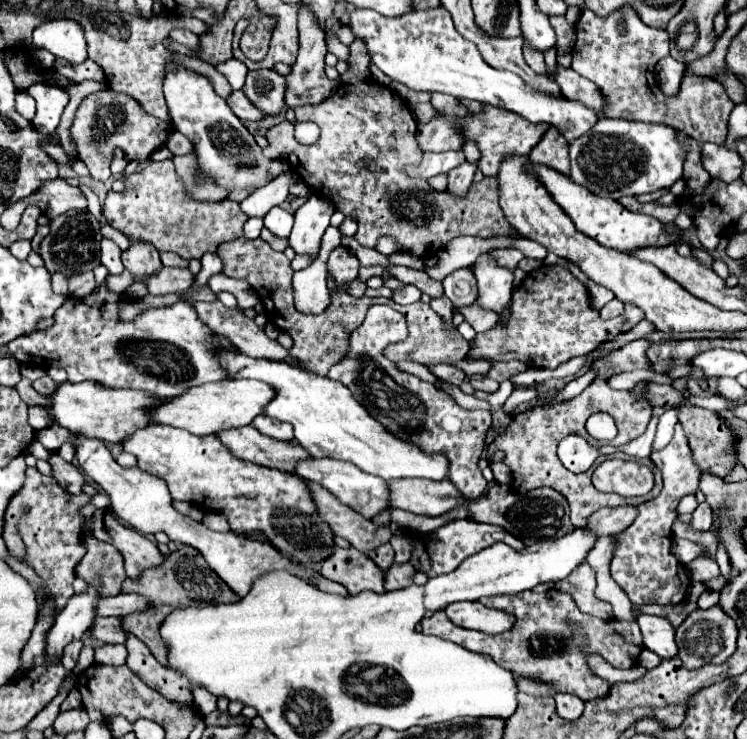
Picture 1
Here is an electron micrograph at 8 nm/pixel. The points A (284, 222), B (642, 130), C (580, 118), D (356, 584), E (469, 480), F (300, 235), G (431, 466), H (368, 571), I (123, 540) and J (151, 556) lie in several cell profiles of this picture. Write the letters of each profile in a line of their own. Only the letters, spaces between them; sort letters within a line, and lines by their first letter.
A
B
C
D H
E
F
G
I J

